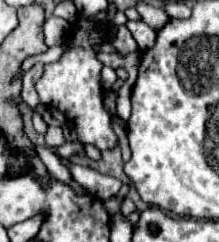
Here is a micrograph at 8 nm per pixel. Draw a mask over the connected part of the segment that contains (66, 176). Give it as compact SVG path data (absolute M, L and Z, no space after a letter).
M33 145L35 147L35 151L37 151L37 155L39 155L39 159L47 165L47 171L49 173L53 173L59 181L63 181L63 183L71 183L71 187L75 189L75 193L81 193L83 191L83 187L79 187L73 179L71 179L71 173L69 173L69 169L59 161L59 157L53 153L53 151L49 151L49 149L45 149L45 147L39 147L39 145Z

